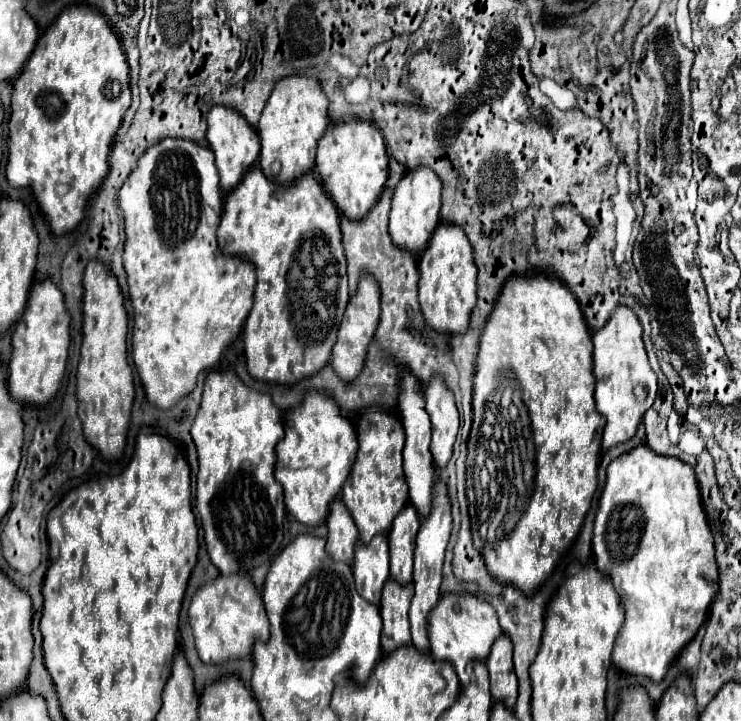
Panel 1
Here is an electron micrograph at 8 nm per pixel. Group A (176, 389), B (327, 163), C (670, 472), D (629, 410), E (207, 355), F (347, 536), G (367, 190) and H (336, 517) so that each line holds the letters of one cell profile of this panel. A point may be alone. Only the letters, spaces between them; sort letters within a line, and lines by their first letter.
A E
B G
C
D
F H

